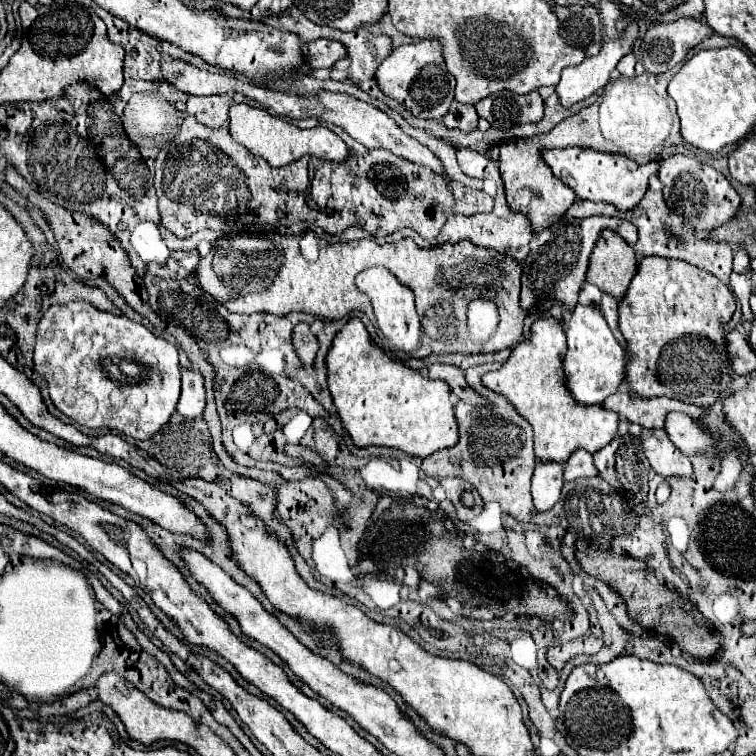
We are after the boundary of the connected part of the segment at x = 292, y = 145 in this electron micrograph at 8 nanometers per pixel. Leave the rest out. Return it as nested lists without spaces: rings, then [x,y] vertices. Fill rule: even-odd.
[[[234,103],[230,107],[230,133],[236,143],[244,145],[254,155],[270,161],[270,165],[274,165],[274,167],[288,165],[292,161],[298,161],[304,155],[314,155],[314,157],[320,157],[326,161],[336,161],[336,163],[346,161],[350,155],[346,143],[336,133],[332,133],[328,127],[300,129],[300,127],[288,123],[286,119],[274,117],[268,111],[250,107],[246,103],[238,103],[238,105]]]

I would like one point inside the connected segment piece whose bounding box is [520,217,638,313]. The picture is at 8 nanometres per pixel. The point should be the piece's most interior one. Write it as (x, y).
(552, 274)

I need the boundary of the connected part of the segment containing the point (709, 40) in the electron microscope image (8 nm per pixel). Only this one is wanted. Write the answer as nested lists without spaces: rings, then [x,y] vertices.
[[[712,35],[712,37],[706,37],[698,49],[706,47],[706,49],[714,49],[714,47],[726,47],[726,45],[740,45],[736,39],[728,39],[728,37],[720,37],[720,35]]]

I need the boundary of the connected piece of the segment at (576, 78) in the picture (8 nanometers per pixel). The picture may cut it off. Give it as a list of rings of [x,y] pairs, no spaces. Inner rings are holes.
[[[632,23],[632,25],[628,25],[624,37],[604,43],[604,45],[600,47],[600,51],[598,51],[594,57],[586,57],[580,65],[564,67],[564,69],[562,69],[560,83],[556,85],[556,95],[558,95],[560,103],[562,103],[562,107],[570,107],[570,105],[574,105],[574,103],[578,103],[578,101],[582,101],[582,99],[594,95],[598,89],[602,89],[602,87],[608,83],[608,79],[610,79],[610,71],[616,67],[616,63],[618,63],[626,53],[632,51],[632,45],[634,45],[636,39],[638,39],[638,27]]]

